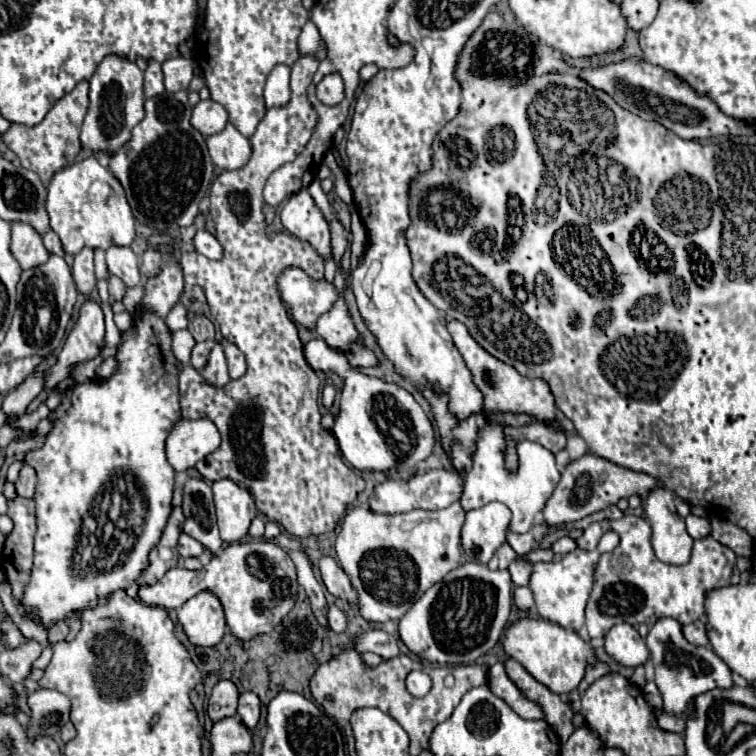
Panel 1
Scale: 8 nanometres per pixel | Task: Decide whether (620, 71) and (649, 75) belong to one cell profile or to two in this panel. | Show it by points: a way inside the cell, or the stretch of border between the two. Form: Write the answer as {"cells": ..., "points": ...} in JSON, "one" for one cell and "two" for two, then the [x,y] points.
{"cells":"one","points":[[635,71]]}

